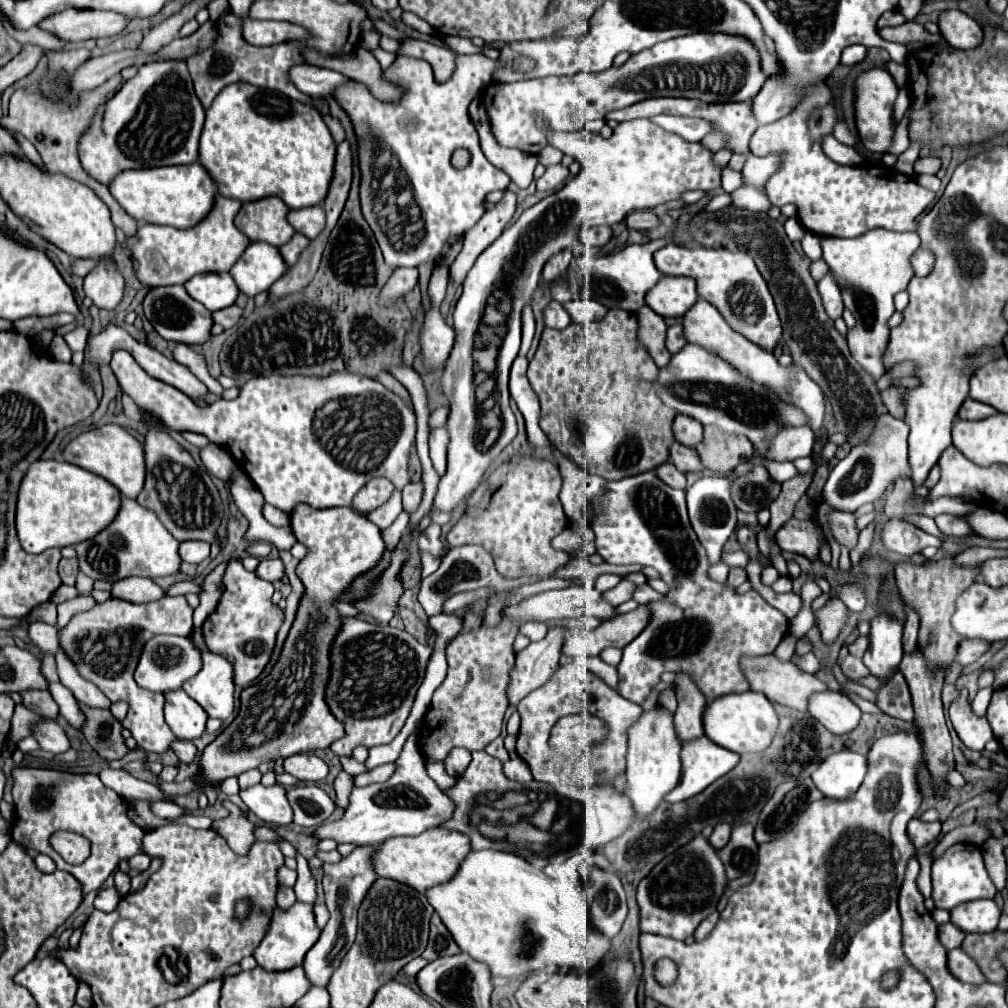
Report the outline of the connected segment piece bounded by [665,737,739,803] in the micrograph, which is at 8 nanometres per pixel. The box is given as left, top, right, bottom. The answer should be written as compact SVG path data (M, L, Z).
M701 737L683 743L681 761L681 781L673 791L669 791L669 795L665 795L665 801L669 803L685 801L701 793L713 781L729 773L739 763L739 755L715 745L707 737Z

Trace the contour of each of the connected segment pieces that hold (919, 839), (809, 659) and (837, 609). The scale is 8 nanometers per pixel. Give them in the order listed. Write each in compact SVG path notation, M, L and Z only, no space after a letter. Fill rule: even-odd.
M911 819L907 825L907 835L913 845L925 845L935 841L941 832L942 824L939 821L935 823L923 823L919 819Z
M809 653L807 657L801 657L801 659L797 661L797 665L811 674L817 673L817 671L821 669L820 660L813 655L813 653Z
M833 599L833 601L829 601L829 605L824 605L814 612L814 616L819 624L822 641L824 643L833 643L833 639L839 635L839 631L845 625L847 607L845 607L845 603L841 599Z

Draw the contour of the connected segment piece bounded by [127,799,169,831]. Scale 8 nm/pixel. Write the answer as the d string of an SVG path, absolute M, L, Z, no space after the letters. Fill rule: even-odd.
M133 799L127 805L129 805L129 809L127 809L129 819L133 819L133 823L137 823L137 827L141 827L143 831L153 831L157 827L169 825L167 819L161 819L155 813L151 813L151 801Z

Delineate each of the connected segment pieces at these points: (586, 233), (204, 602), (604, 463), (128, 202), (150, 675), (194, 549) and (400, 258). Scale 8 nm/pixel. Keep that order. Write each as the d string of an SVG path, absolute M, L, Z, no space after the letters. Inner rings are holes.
M581 227L581 231L579 231L579 241L581 241L583 245L587 245L587 247L601 247L601 245L597 245L597 241L595 241L597 229L601 229L601 227L593 227L593 229Z
M221 563L217 565L203 581L203 593L199 595L201 603L199 607L195 609L195 615L193 615L193 625L199 629L203 625L203 621L207 619L207 615L217 607L219 599L221 599L221 591L219 591L219 583L221 583L221 575L225 571L227 563Z
M611 309L605 319L599 319L599 321L591 321L591 323L571 323L569 327L557 331L557 329L543 329L543 335L541 335L541 341L539 341L539 347L537 347L537 353L535 357L529 361L529 369L527 369L527 379L533 387L533 391L537 393L539 401L541 401L541 429L549 435L549 439L553 443L559 445L559 421L557 421L557 405L559 405L559 399L581 399L583 403L583 409L581 409L581 421L585 425L583 429L583 445L585 445L585 457L589 461L589 473L595 473L607 481L617 481L617 479L623 479L623 477L631 477L631 475L639 475L639 473L645 473L645 471L651 471L653 467L665 463L669 459L669 445L675 441L673 437L673 431L671 431L671 423L675 419L675 411L665 407L659 397L655 395L635 395L633 387L631 387L631 381L633 379L641 379L641 381L655 381L657 377L657 365L653 363L653 359L649 357L649 353L645 351L645 347L637 341L637 317L635 313L629 313L629 311L621 311L621 309Z
M201 163L177 165L177 167L153 167L145 171L121 171L113 183L109 183L111 195L121 207L137 219L137 223L173 225L187 229L197 225L213 207L217 187Z
M155 635L145 643L141 659L137 663L137 671L133 673L133 679L139 687L149 691L171 691L181 689L181 685L191 679L201 669L201 653L193 647L189 637L177 637L177 635Z
M185 541L179 545L181 559L187 563L201 563L203 559L209 559L209 543L201 541Z
M399 55L389 69L383 69L383 79L401 87L401 99L391 103L381 101L371 95L365 83L359 81L349 81L345 87L337 87L337 91L333 91L333 99L349 115L357 139L357 157L361 171L361 213L375 233L375 239L389 267L419 267L425 261L435 263L441 257L441 249L449 237L465 235L481 219L485 213L485 195L509 187L509 177L485 159L477 129L467 113L469 103L479 95L483 87L489 85L495 65L495 61L483 55L457 55L453 75L445 83L437 83L427 61ZM457 147L469 149L473 169L453 169L451 155Z

